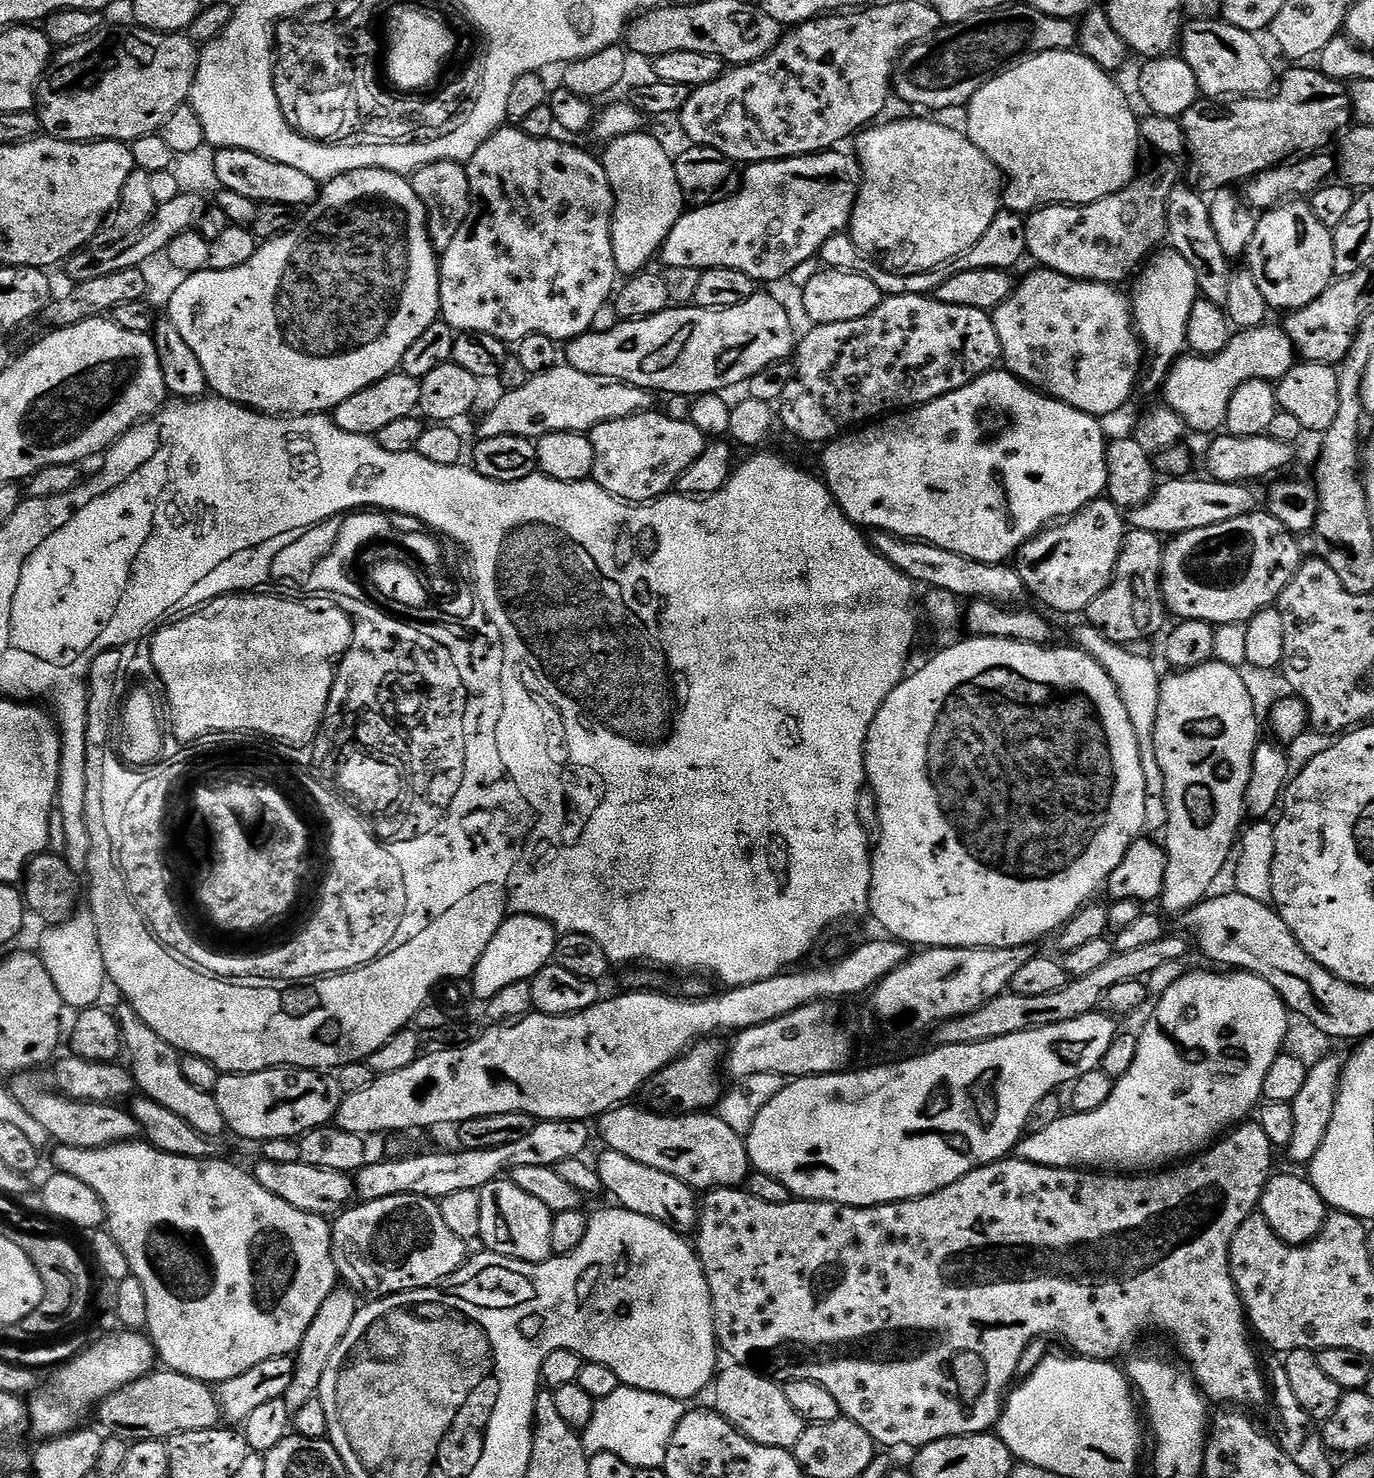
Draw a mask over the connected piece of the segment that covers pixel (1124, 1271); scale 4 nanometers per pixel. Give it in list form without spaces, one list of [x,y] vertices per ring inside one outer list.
[[[1244,1122],[1239,1126],[1233,1127],[1227,1135],[1217,1139],[1215,1143],[1205,1148],[1203,1152],[1191,1157],[1187,1162],[1181,1163],[1179,1166],[1169,1167],[1167,1170],[1157,1171],[1155,1174],[1097,1174],[1092,1170],[1047,1168],[1046,1166],[1032,1164],[1028,1160],[1005,1158],[996,1161],[995,1164],[984,1164],[981,1168],[975,1168],[970,1174],[958,1178],[958,1182],[954,1182],[950,1186],[946,1186],[929,1196],[923,1196],[917,1200],[900,1200],[896,1204],[879,1204],[873,1208],[851,1208],[850,1206],[831,1204],[830,1202],[797,1200],[795,1198],[789,1199],[787,1201],[789,1204],[784,1204],[785,1202],[765,1204],[759,1197],[750,1196],[747,1191],[737,1190],[735,1188],[714,1188],[705,1191],[703,1193],[704,1200],[702,1196],[698,1204],[698,1223],[694,1228],[694,1237],[696,1236],[696,1244],[694,1240],[694,1251],[697,1258],[700,1259],[700,1265],[703,1266],[704,1273],[706,1274],[706,1282],[710,1286],[712,1317],[714,1318],[714,1326],[716,1327],[716,1343],[719,1351],[723,1355],[725,1352],[729,1356],[729,1361],[732,1364],[741,1364],[744,1368],[753,1368],[761,1376],[767,1376],[769,1380],[775,1380],[777,1382],[809,1380],[815,1384],[822,1385],[826,1390],[826,1394],[830,1394],[830,1398],[834,1398],[834,1402],[840,1408],[841,1417],[854,1421],[870,1436],[873,1444],[879,1446],[881,1449],[912,1448],[911,1450],[919,1450],[927,1446],[927,1444],[933,1444],[951,1436],[978,1436],[995,1429],[1000,1418],[1001,1407],[1006,1399],[1006,1393],[1009,1391],[1010,1385],[1016,1376],[1018,1358],[1026,1350],[1026,1346],[1030,1346],[1036,1340],[1049,1338],[1048,1336],[1057,1336],[1058,1339],[1065,1340],[1076,1351],[1073,1353],[1077,1357],[1112,1362],[1117,1359],[1115,1356],[1120,1356],[1127,1348],[1134,1347],[1136,1339],[1147,1328],[1157,1328],[1158,1331],[1172,1336],[1173,1342],[1180,1347],[1181,1354],[1188,1359],[1188,1364],[1192,1367],[1192,1372],[1190,1371],[1191,1379],[1194,1381],[1196,1387],[1200,1389],[1205,1401],[1212,1403],[1213,1400],[1214,1403],[1220,1404],[1216,1406],[1236,1406],[1232,1404],[1241,1404],[1244,1408],[1252,1408],[1255,1404],[1263,1402],[1264,1386],[1262,1384],[1262,1376],[1258,1372],[1258,1366],[1254,1362],[1254,1356],[1250,1352],[1250,1344],[1248,1342],[1250,1328],[1246,1323],[1244,1306],[1240,1302],[1240,1295],[1232,1285],[1232,1275],[1228,1273],[1228,1251],[1230,1250],[1230,1242],[1234,1238],[1238,1226],[1242,1226],[1242,1222],[1246,1222],[1257,1211],[1260,1195],[1270,1178],[1270,1173],[1273,1171],[1271,1168],[1274,1149],[1270,1141],[1266,1138],[1264,1131],[1260,1129],[1259,1123],[1248,1123]]]

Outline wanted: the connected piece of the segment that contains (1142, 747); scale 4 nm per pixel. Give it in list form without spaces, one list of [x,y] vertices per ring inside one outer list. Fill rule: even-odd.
[[[1081,626],[1081,628],[1077,630],[1074,644],[1075,647],[1087,652],[1090,656],[1093,656],[1095,660],[1097,660],[1098,663],[1104,667],[1106,674],[1114,682],[1119,707],[1122,709],[1124,715],[1128,718],[1129,726],[1132,728],[1135,740],[1137,742],[1137,748],[1140,751],[1141,774],[1144,776],[1148,796],[1152,798],[1154,798],[1154,796],[1156,796],[1156,798],[1163,797],[1164,781],[1160,779],[1158,762],[1152,754],[1153,724],[1156,721],[1157,702],[1158,698],[1160,697],[1160,681],[1162,679],[1161,673],[1156,673],[1155,666],[1152,665],[1146,657],[1139,656],[1139,654],[1136,653],[1136,650],[1122,644],[1111,643],[1105,639],[1100,632],[1087,626]]]

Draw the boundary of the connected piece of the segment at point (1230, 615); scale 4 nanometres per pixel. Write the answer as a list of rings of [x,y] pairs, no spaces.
[[[1256,515],[1230,518],[1230,522],[1218,522],[1218,526],[1202,526],[1202,530],[1190,530],[1165,543],[1160,559],[1160,595],[1165,609],[1171,615],[1173,612],[1177,621],[1197,620],[1213,626],[1246,625],[1260,611],[1275,605],[1282,590],[1302,566],[1300,548],[1293,533],[1281,530],[1270,518]]]

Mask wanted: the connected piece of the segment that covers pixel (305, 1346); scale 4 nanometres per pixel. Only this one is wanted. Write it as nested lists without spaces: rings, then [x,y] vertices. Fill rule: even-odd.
[[[337,1286],[322,1302],[318,1314],[314,1314],[314,1320],[310,1322],[299,1348],[294,1353],[292,1381],[286,1386],[282,1397],[282,1402],[290,1414],[295,1414],[298,1410],[302,1410],[302,1406],[313,1403],[314,1397],[320,1390],[326,1362],[330,1362],[330,1354],[334,1354],[338,1342],[342,1342],[342,1338],[346,1338],[346,1330],[350,1330],[350,1322],[354,1322],[357,1311],[358,1297],[356,1293],[343,1286]]]

